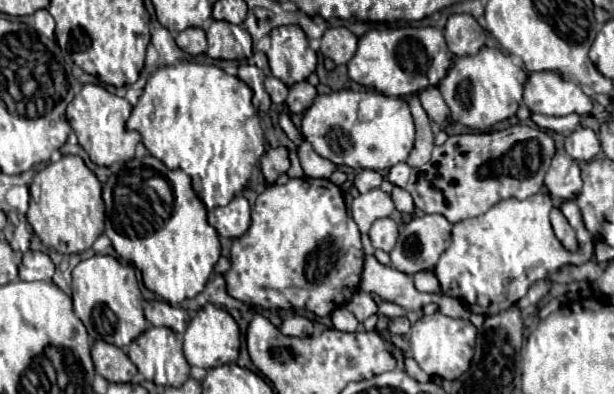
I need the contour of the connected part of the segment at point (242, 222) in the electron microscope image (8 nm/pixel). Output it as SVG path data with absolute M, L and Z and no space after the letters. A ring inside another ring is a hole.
M237 195L229 205L208 211L208 223L221 237L241 237L251 223L249 201L243 195Z

